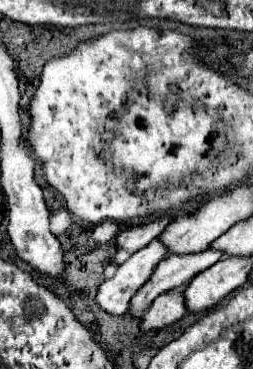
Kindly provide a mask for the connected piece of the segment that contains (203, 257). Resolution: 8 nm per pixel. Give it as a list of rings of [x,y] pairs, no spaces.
[[[210,250],[198,252],[194,256],[168,256],[168,258],[164,258],[154,268],[150,280],[130,300],[130,314],[134,318],[142,318],[154,298],[158,298],[160,294],[164,294],[172,288],[186,286],[198,272],[202,272],[204,268],[210,268],[218,260],[222,260],[222,256],[218,256],[218,252],[210,252]]]

